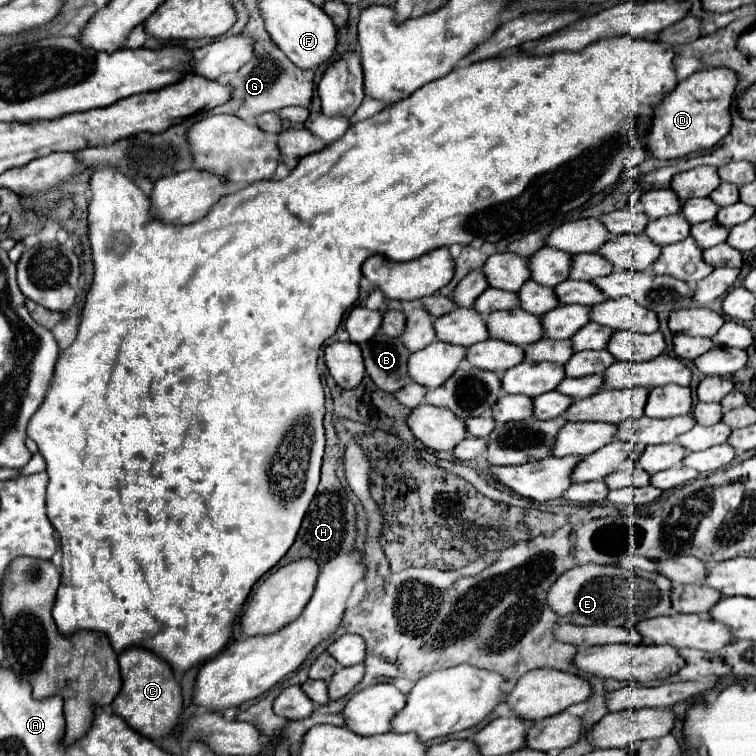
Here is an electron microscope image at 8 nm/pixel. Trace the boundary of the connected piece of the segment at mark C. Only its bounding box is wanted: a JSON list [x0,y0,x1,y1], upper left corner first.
[111,647,183,739]

